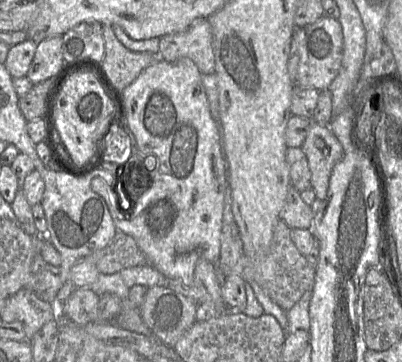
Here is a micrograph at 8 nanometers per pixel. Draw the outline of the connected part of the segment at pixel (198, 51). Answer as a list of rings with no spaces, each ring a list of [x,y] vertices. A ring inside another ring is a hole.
[[[196,19],[185,31],[160,37],[158,59],[175,62],[181,58],[191,59],[202,74],[214,73],[212,28],[208,19]]]

